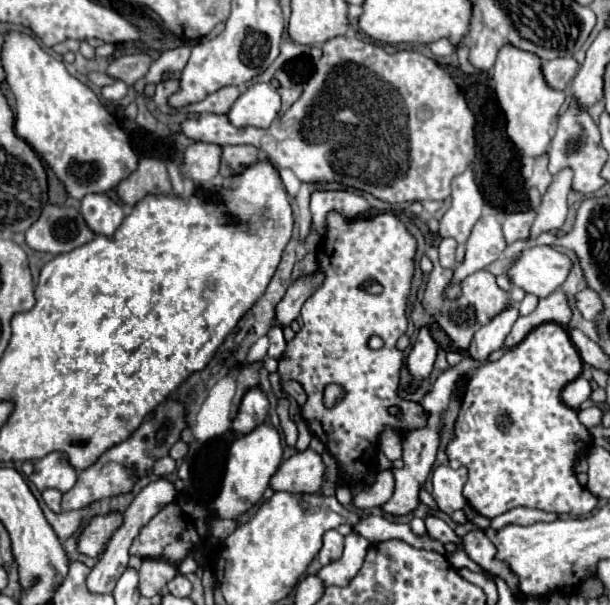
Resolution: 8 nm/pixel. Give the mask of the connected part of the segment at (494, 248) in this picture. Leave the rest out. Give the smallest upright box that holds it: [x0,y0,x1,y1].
[446,216,506,298]

